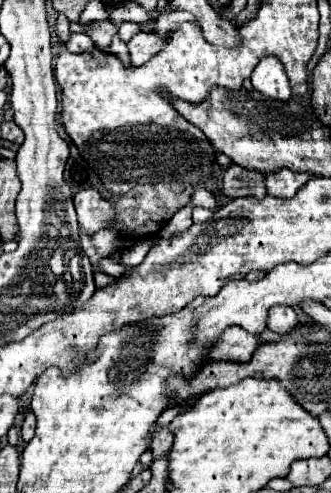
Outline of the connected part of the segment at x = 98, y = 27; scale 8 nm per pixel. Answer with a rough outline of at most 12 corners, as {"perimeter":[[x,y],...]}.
{"perimeter":[[92,21],[84,33],[98,49],[108,49],[118,33],[110,21]]}

